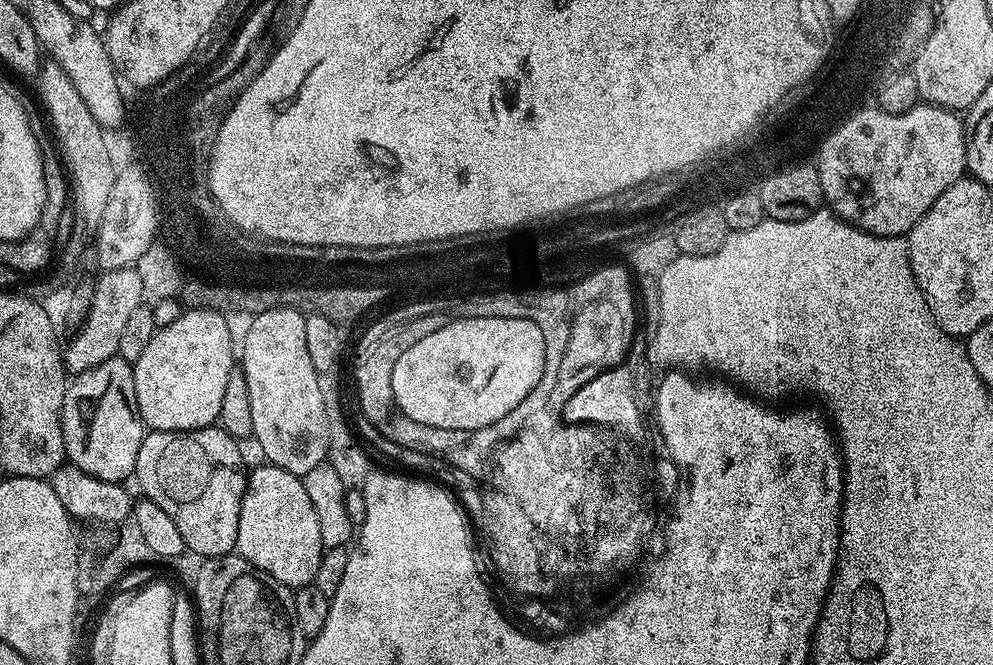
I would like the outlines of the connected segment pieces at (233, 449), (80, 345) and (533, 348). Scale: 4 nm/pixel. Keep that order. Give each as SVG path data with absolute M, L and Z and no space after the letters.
M209 426L206 428L196 428L193 432L154 432L149 431L144 437L142 446L138 446L138 462L134 473L134 480L140 483L140 488L147 499L154 501L158 506L162 506L162 510L166 510L166 514L170 516L174 522L174 526L178 530L178 534L182 538L185 549L189 553L200 556L199 558L211 558L213 556L227 556L235 549L236 539L238 538L238 514L242 506L242 498L244 497L244 489L246 487L246 467L244 468L244 460L240 457L241 445L230 434L226 434L224 429L219 426Z
M135 267L119 272L112 272L112 276L104 277L104 284L100 284L100 292L94 291L92 301L95 302L96 308L91 307L92 320L86 318L80 331L71 337L72 345L63 349L65 369L69 373L85 372L86 370L96 366L96 360L100 363L115 356L119 350L119 342L116 336L122 338L122 331L125 329L126 321L130 317L135 307L142 304L136 296L144 300L146 293L141 279L136 280L136 276L132 276Z
M478 317L450 320L442 330L426 334L398 362L392 371L392 389L396 405L414 422L443 430L462 430L474 434L480 428L491 429L503 416L512 416L516 407L538 386L544 374L546 346L542 331L526 318Z

